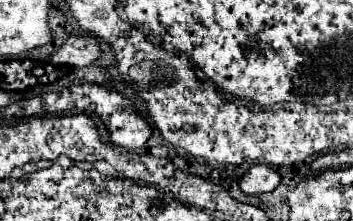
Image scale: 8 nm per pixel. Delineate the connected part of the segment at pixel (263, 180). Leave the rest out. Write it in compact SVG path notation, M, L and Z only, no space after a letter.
M251 165L251 169L241 177L239 187L243 193L247 195L257 195L257 193L269 193L279 185L281 177L275 169L267 167L267 165Z

